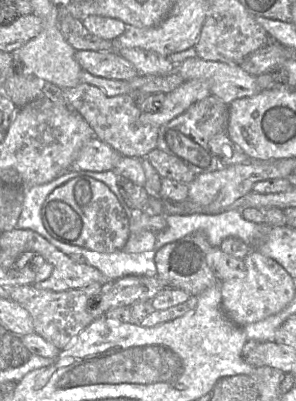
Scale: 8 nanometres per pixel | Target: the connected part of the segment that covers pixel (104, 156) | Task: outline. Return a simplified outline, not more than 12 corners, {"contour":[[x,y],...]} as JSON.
{"contour":[[93,137],[69,171],[112,171],[121,157]]}

